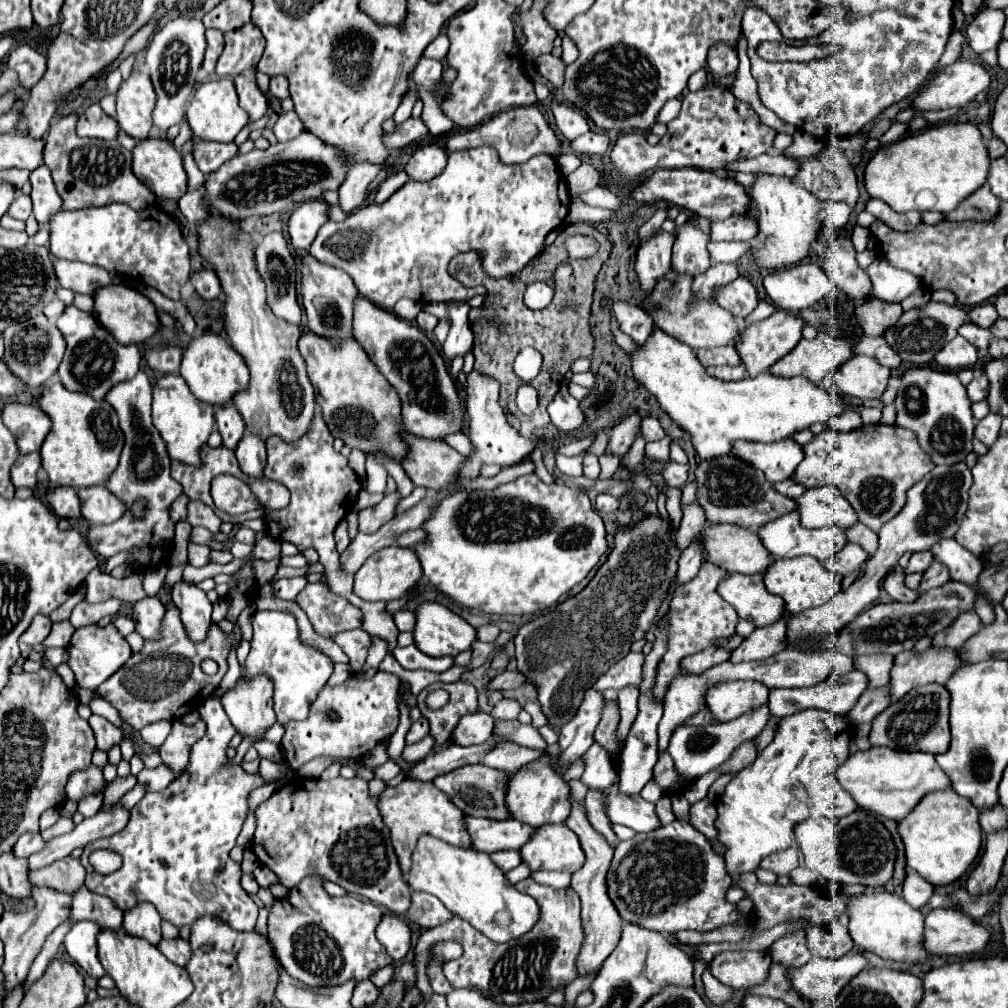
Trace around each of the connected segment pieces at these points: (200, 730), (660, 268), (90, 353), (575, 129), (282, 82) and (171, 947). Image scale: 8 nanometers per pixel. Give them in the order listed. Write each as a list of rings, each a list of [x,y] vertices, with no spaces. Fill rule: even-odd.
[[[174,720],[172,722],[172,732],[164,740],[164,744],[160,746],[158,754],[164,758],[164,762],[176,774],[180,774],[180,770],[184,770],[184,766],[188,764],[190,746],[196,740],[200,740],[204,734],[206,734],[206,724],[202,724],[202,720],[198,720],[196,724],[186,724],[186,722]]]
[[[662,230],[652,240],[640,244],[634,270],[638,274],[638,282],[644,298],[652,294],[658,280],[662,280],[670,270],[672,244],[674,244],[674,234],[666,234]]]
[[[68,306],[58,318],[58,328],[68,344],[64,360],[58,368],[58,378],[68,390],[88,394],[94,400],[102,402],[112,386],[116,386],[118,382],[126,382],[140,370],[142,356],[138,352],[138,346],[116,342],[92,314],[82,312],[76,306]]]
[[[554,98],[552,100],[552,112],[554,112],[554,118],[556,118],[558,130],[568,140],[574,140],[574,138],[578,138],[578,136],[582,136],[590,130],[588,118],[578,108],[574,108],[572,104],[566,104],[566,102],[560,102],[560,100]]]
[[[272,76],[270,78],[270,94],[276,98],[286,98],[288,96],[288,80],[284,76]]]
[[[176,938],[176,940],[162,940],[158,950],[174,964],[178,966],[186,966],[190,956],[192,956],[192,948],[188,944],[188,940],[182,940],[182,938]]]

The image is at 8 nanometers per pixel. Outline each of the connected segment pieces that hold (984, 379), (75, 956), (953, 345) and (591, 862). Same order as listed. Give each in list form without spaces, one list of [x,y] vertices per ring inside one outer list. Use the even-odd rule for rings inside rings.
[[[976,372],[974,380],[966,386],[966,390],[968,390],[968,398],[970,398],[970,402],[980,402],[980,400],[986,400],[988,390],[990,390],[988,376],[986,376],[984,372]]]
[[[78,922],[64,938],[64,946],[70,958],[94,978],[102,978],[106,974],[98,960],[98,932],[100,928],[94,922]]]
[[[956,336],[952,342],[948,342],[934,358],[940,368],[946,370],[962,370],[962,368],[974,368],[978,362],[976,348],[962,336]]]
[[[572,792],[568,794],[568,802],[570,802],[570,814],[564,824],[572,832],[576,832],[576,836],[580,838],[582,850],[586,854],[586,862],[584,862],[582,870],[572,874],[572,888],[578,892],[580,902],[582,902],[582,930],[584,930],[584,942],[582,942],[582,950],[576,960],[576,968],[578,968],[578,976],[588,976],[588,974],[598,974],[604,960],[608,958],[608,954],[612,954],[612,950],[618,946],[620,934],[624,928],[624,920],[612,906],[612,900],[608,898],[608,892],[606,892],[606,874],[608,874],[608,868],[612,862],[614,848],[606,842],[606,838],[600,832],[596,832],[592,828],[592,824],[588,822],[588,818],[584,814],[582,804],[572,796]]]

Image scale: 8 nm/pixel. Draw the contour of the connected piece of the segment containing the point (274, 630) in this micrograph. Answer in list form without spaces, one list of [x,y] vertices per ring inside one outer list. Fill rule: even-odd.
[[[270,610],[256,612],[252,620],[254,626],[254,638],[250,642],[252,648],[244,664],[244,674],[248,680],[260,674],[272,680],[274,712],[280,724],[308,718],[310,704],[318,698],[320,690],[324,688],[324,682],[328,682],[328,678],[334,672],[334,662],[328,656],[301,642],[296,624],[295,617],[289,613]]]

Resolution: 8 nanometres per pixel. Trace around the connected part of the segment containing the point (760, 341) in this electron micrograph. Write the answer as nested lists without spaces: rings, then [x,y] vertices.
[[[784,310],[774,312],[770,318],[750,324],[744,328],[744,334],[738,342],[738,354],[742,358],[742,364],[748,368],[750,376],[758,376],[760,372],[766,372],[770,366],[774,366],[780,358],[784,358],[802,338],[802,326],[804,322],[798,316],[792,316]]]

